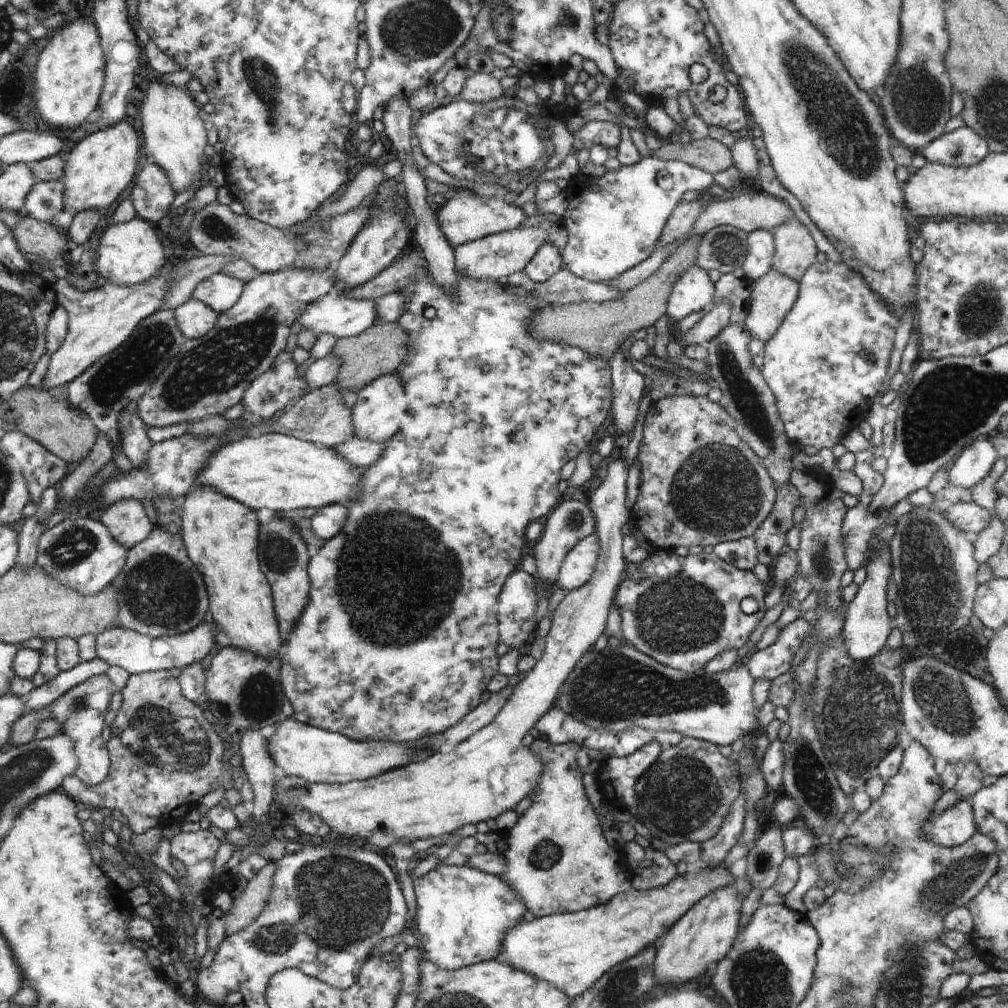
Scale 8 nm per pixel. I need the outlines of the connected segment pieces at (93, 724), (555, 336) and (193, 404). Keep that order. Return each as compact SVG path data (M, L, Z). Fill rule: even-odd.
M102 673L78 683L50 705L51 718L56 719L61 732L69 734L74 741L75 753L79 758L75 775L87 785L97 785L102 782L111 765L107 743L102 739L101 732L105 726L104 715L109 710L114 688L113 680L106 673Z
M692 235L687 241L678 245L659 266L659 269L650 275L650 278L637 284L634 288L626 291L623 297L619 299L603 302L603 303L572 303L569 305L548 305L538 308L533 312L531 321L527 326L527 333L534 339L550 341L553 343L566 343L567 345L579 348L587 352L594 359L603 359L610 364L611 358L619 351L620 346L626 343L628 337L634 332L638 332L641 328L648 329L657 320L660 320L664 314L667 314L667 300L670 296L670 291L673 289L677 278L685 273L690 267L697 266L698 247L704 235Z
M286 267L269 273L259 273L245 284L238 302L226 312L218 313L214 328L197 339L187 339L182 350L154 379L150 388L137 401L137 415L144 424L164 428L172 424L199 421L206 416L222 415L228 408L241 402L243 392L258 375L266 372L275 358L286 350L286 339L292 324L307 306L335 288L337 278L334 268L317 271L310 267Z

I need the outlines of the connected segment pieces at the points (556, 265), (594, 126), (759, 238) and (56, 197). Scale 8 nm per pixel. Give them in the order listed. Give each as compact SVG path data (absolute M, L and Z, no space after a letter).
M544 243L536 252L534 258L529 260L523 271L530 280L535 283L543 283L562 268L564 268L564 264L558 249L551 244Z
M591 121L573 136L573 147L580 151L582 148L591 148L596 143L607 148L616 147L620 144L622 133L620 127L612 122Z
M756 229L748 233L748 256L746 256L742 268L746 271L749 282L757 281L766 274L772 266L775 255L773 234L766 229Z
M60 181L36 182L25 200L24 212L40 222L50 223L64 210L64 185Z

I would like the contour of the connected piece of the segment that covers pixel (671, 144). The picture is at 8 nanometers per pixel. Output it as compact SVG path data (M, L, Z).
M711 137L697 141L691 140L690 144L684 148L680 148L680 144L675 140L664 142L659 149L652 150L651 156L648 157L667 161L679 160L712 175L733 165L731 150Z

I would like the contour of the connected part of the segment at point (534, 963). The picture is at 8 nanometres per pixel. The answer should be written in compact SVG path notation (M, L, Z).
M722 864L715 867L705 867L696 873L677 874L671 881L661 887L650 890L629 891L617 894L607 903L594 908L575 913L558 913L547 917L532 917L522 920L513 929L506 933L502 941L501 956L508 961L511 967L526 971L539 979L557 986L570 998L580 996L587 991L602 975L605 975L612 967L631 959L641 950L650 945L656 945L668 929L678 922L699 900L715 890L734 885L736 877Z

